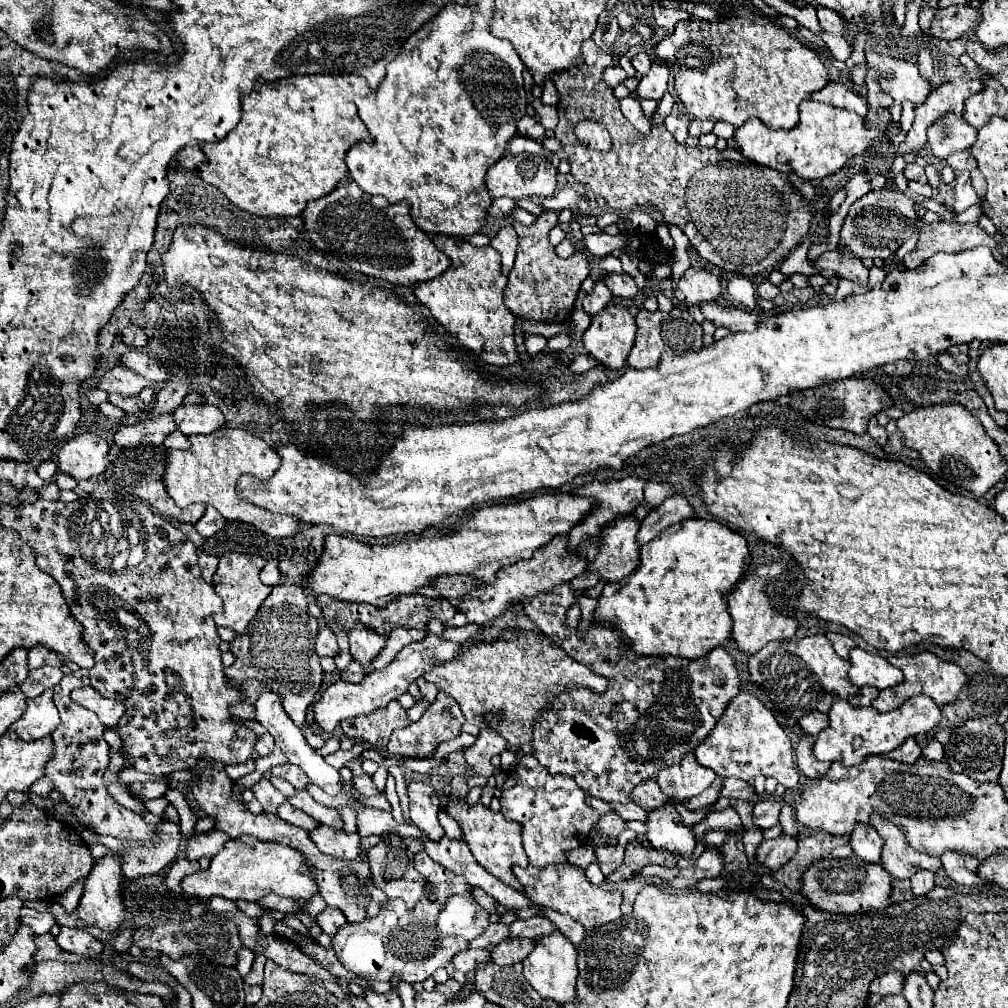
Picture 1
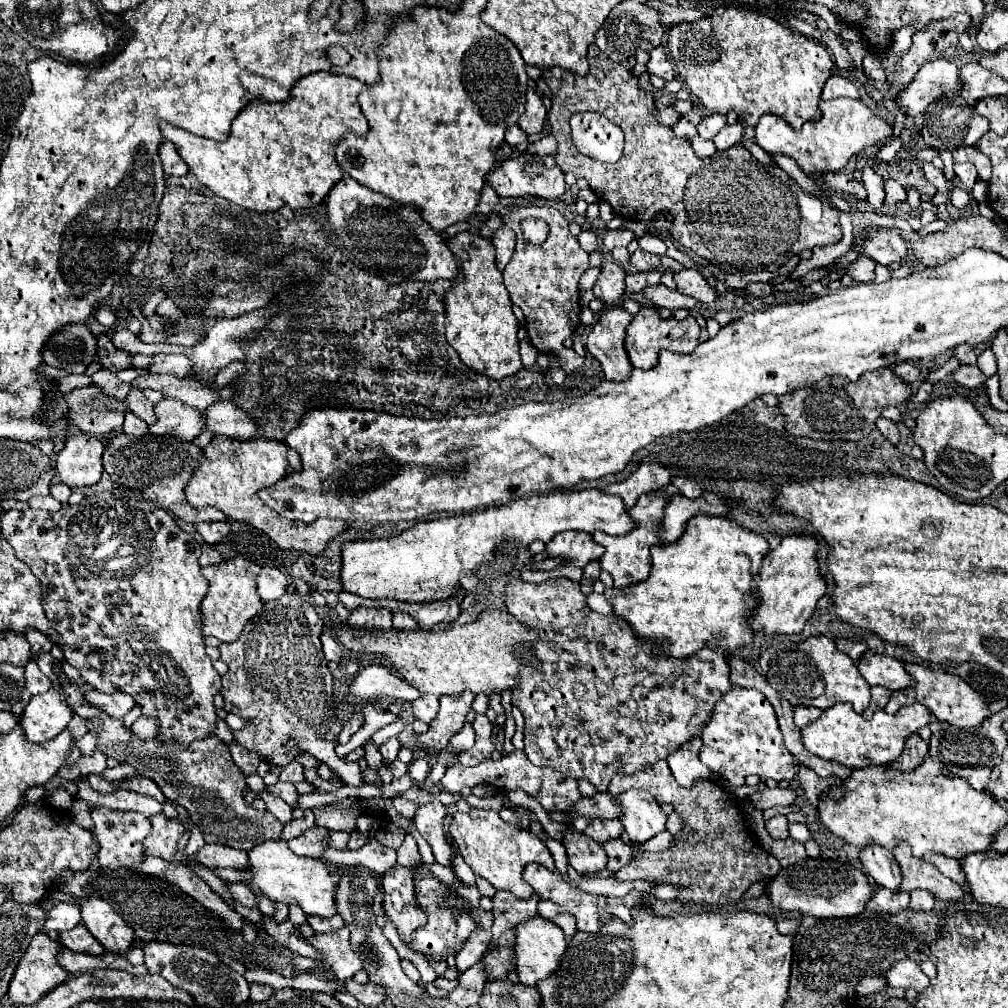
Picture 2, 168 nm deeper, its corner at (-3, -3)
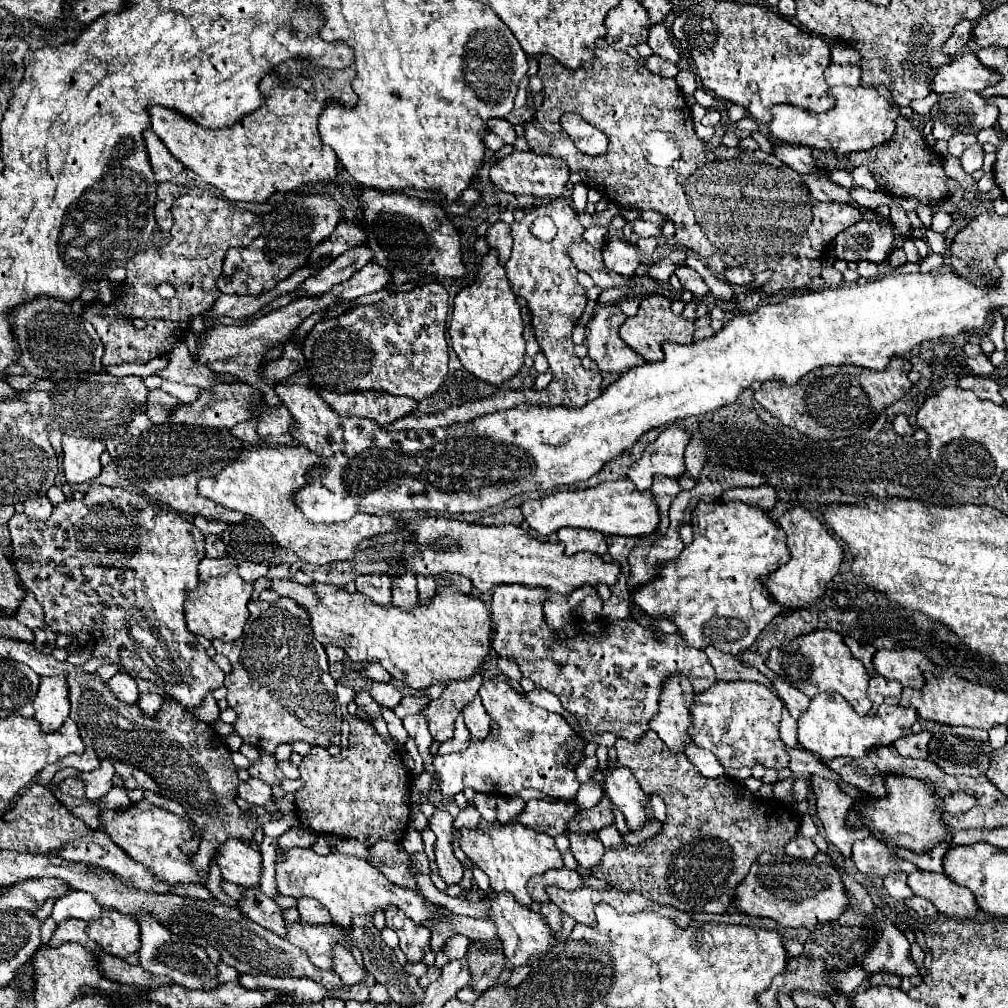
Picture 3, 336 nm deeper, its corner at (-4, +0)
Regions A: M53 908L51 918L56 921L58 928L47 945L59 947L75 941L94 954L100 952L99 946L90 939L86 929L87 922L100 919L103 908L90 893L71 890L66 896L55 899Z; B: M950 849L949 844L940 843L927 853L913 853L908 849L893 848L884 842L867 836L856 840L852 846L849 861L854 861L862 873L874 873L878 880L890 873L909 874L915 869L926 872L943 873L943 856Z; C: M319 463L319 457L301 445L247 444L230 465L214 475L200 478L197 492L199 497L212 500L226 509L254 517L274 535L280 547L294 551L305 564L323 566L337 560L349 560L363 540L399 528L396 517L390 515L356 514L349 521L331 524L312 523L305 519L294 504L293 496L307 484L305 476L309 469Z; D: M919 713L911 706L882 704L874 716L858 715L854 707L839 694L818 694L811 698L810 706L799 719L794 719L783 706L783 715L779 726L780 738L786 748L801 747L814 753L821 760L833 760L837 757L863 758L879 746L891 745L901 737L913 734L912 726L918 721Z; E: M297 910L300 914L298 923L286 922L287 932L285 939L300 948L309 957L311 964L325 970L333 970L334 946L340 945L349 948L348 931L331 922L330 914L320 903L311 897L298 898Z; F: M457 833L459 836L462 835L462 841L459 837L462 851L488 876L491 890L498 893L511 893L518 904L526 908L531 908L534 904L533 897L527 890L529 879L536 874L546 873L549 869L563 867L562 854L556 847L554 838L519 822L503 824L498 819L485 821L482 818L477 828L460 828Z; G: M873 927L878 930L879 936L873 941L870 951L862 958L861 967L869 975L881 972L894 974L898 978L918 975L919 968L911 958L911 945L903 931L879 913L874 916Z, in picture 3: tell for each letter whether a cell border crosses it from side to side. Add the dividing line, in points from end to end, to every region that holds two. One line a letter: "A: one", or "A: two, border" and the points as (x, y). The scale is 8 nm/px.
A: two, border (87, 921), (70, 918), (58, 925)
B: two, border (894, 848), (893, 850), (899, 856), (908, 859), (917, 868)
C: one
D: two, border (797, 719), (796, 738), (800, 746)
E: two, border (301, 920), (310, 924), (331, 923)
F: one
G: one

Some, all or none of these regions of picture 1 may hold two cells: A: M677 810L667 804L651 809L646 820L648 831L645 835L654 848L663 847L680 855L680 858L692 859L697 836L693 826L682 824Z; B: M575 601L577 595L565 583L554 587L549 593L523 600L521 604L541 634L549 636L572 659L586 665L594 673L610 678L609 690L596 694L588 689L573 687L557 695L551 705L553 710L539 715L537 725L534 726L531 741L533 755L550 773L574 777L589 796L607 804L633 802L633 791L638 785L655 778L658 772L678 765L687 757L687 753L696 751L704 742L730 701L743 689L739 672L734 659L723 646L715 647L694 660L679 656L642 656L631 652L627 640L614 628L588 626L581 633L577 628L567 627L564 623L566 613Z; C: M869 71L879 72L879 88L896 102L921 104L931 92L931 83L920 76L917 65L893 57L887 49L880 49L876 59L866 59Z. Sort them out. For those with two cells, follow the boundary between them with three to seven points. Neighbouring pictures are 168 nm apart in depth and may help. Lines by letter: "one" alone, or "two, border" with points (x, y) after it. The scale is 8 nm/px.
A: one
B: one
C: one

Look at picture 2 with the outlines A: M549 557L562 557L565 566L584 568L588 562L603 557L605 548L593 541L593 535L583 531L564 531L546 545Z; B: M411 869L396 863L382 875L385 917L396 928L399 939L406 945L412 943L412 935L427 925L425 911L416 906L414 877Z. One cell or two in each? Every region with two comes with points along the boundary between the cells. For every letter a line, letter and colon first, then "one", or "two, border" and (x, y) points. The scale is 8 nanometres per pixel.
A: one
B: one

